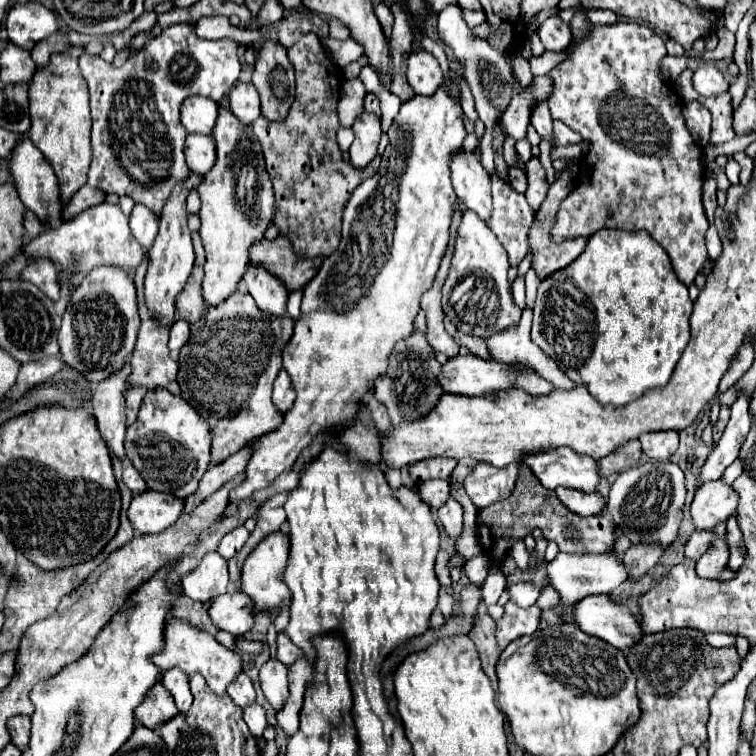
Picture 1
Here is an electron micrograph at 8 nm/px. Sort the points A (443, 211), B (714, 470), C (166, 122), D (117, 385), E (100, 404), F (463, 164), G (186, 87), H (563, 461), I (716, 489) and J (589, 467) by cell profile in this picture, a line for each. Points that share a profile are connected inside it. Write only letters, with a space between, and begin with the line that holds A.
A
B
C G
D E
F
H J
I

